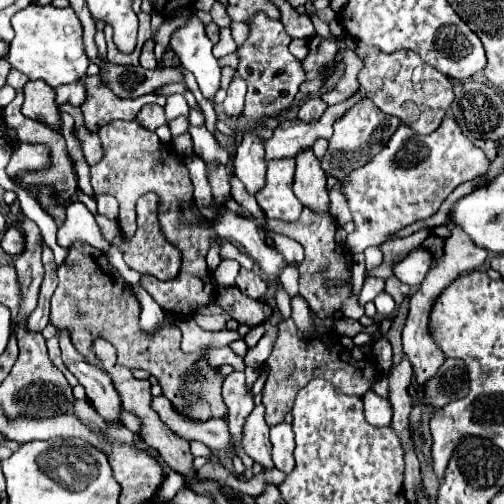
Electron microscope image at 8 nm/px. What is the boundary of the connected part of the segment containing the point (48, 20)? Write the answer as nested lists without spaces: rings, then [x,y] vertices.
[[[29,4],[13,18],[15,38],[11,42],[11,50],[7,60],[23,72],[29,80],[45,80],[49,86],[57,88],[61,84],[79,82],[85,78],[85,70],[89,66],[89,58],[85,56],[83,46],[83,28],[79,18],[75,16],[73,8],[55,8],[47,6],[33,6]]]

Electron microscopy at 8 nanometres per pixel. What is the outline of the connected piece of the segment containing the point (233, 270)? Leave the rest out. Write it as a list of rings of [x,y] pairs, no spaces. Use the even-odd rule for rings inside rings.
[[[221,260],[219,268],[213,272],[213,278],[217,280],[217,284],[223,284],[223,286],[233,286],[235,284],[235,278],[239,274],[239,262],[235,260]]]

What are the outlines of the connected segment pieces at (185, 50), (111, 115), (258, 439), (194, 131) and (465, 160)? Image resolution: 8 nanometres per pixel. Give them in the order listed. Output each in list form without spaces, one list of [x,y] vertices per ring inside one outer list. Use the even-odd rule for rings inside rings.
[[[193,14],[189,24],[179,28],[171,38],[171,48],[181,60],[181,66],[193,72],[201,88],[203,98],[213,100],[221,88],[221,68],[211,54],[211,40],[205,34],[205,26]]]
[[[87,76],[83,82],[87,86],[87,100],[81,110],[89,130],[97,130],[101,128],[101,124],[109,124],[113,120],[135,120],[137,112],[145,104],[157,102],[159,106],[163,106],[167,100],[165,96],[155,94],[145,94],[133,100],[121,100],[119,96],[113,96],[113,92],[97,76]]]
[[[259,404],[247,416],[243,424],[243,450],[263,468],[271,468],[271,442],[269,442],[269,426],[265,424],[265,406]]]
[[[191,126],[189,128],[191,136],[193,136],[193,144],[195,144],[195,154],[199,158],[203,158],[205,162],[211,162],[211,160],[219,160],[223,166],[229,166],[229,154],[225,148],[221,148],[221,144],[215,140],[215,136],[205,128],[197,128],[197,126]]]
[[[445,116],[439,128],[427,136],[401,124],[385,148],[365,168],[357,168],[339,184],[349,200],[357,226],[347,238],[349,252],[361,254],[367,246],[381,246],[389,234],[433,216],[459,184],[486,174],[489,166],[484,152],[471,144],[453,116]]]

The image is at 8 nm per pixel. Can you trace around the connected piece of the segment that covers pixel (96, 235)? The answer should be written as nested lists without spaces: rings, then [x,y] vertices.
[[[75,200],[75,202],[69,204],[69,208],[67,208],[67,220],[59,228],[59,232],[57,232],[57,242],[63,248],[73,246],[73,242],[77,242],[77,240],[87,242],[93,248],[103,250],[103,252],[107,252],[107,248],[111,246],[103,238],[101,228],[95,222],[95,216],[79,200]]]

